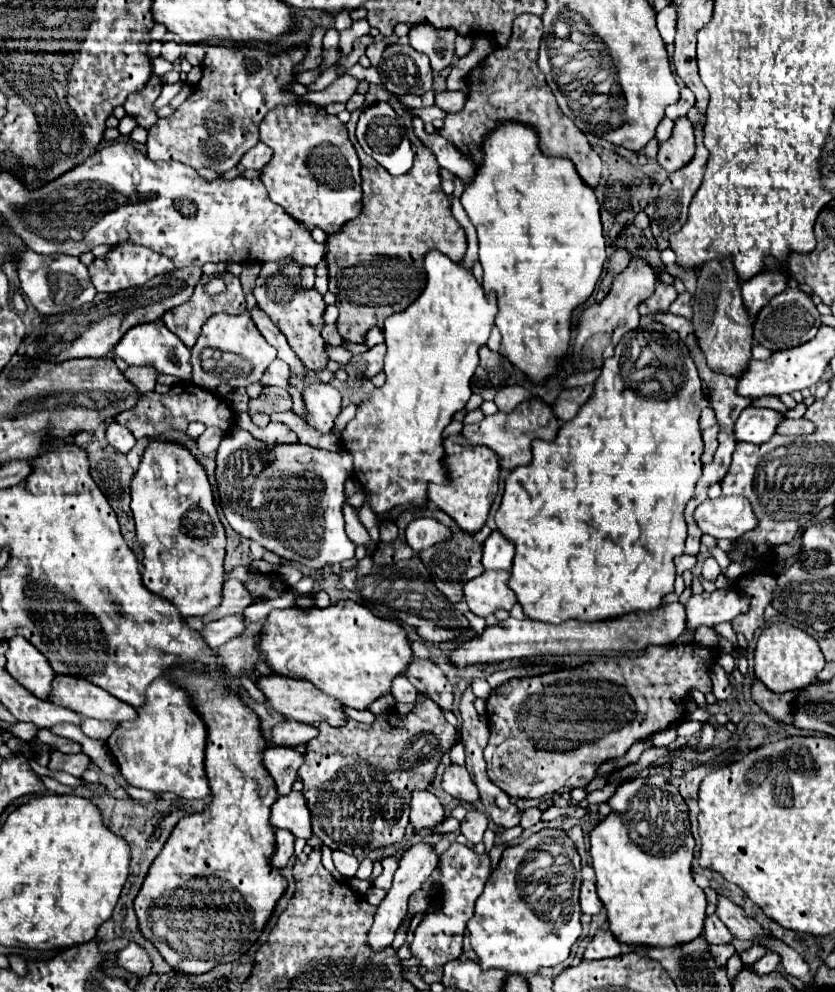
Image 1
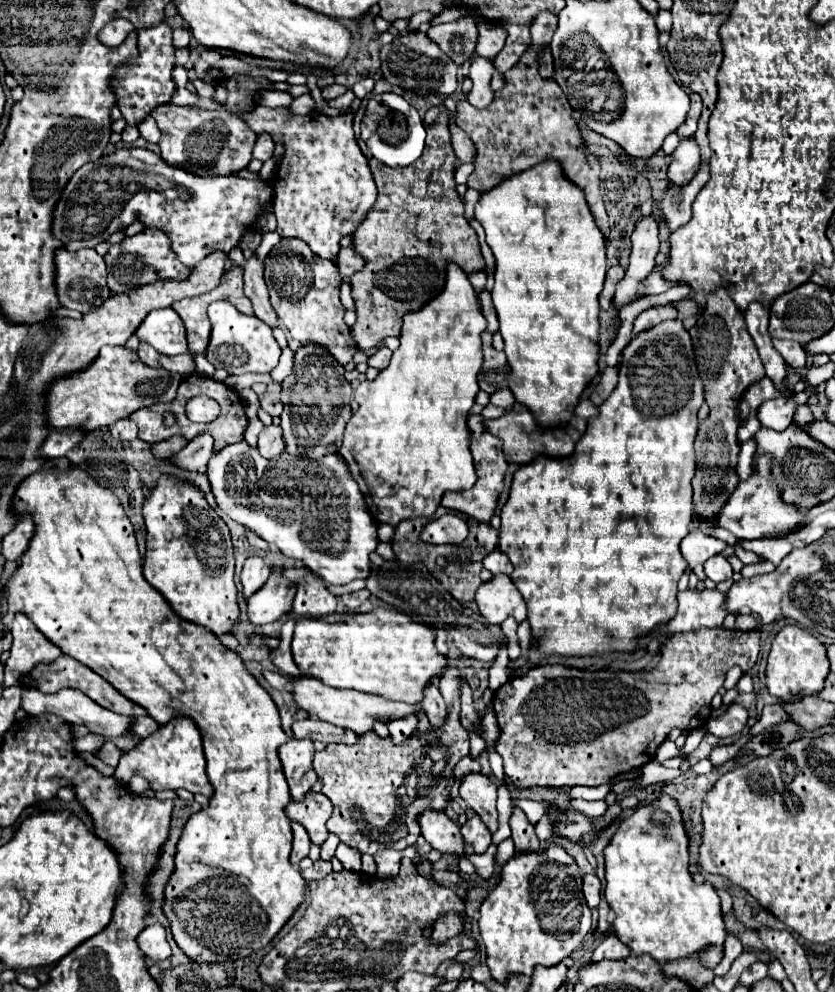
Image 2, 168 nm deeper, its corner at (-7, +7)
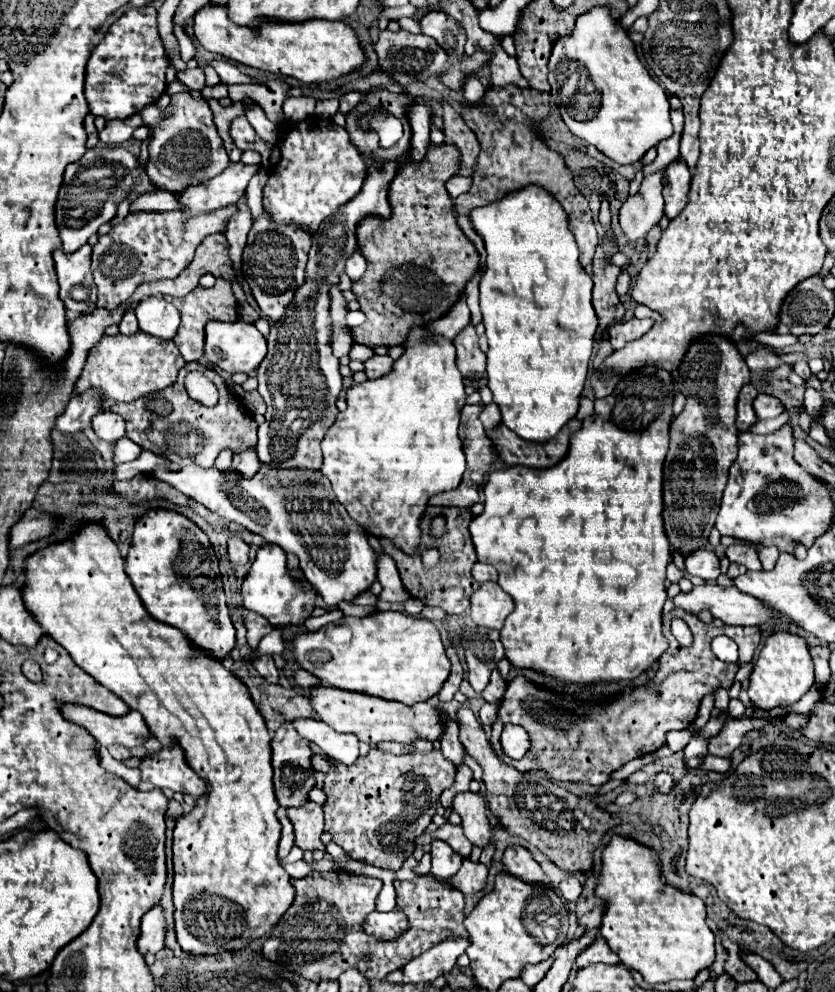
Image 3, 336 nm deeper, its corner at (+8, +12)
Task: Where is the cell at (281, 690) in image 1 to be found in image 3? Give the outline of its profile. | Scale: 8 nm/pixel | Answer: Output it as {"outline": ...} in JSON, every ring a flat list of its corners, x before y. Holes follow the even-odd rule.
{"outline":[[314,688,310,696,312,708,318,712,320,720,332,726,336,732,354,734,360,742,378,744,378,742,398,742,398,744,412,744,418,738,436,742,440,740,444,732,444,714,432,706,430,702,414,704,412,708,392,702,392,700,380,700,376,696,364,696,358,692,344,692,338,688]]}

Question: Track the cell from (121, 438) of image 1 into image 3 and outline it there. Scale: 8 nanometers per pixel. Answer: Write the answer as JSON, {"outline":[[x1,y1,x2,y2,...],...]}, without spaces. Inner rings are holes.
{"outline":[[110,410,94,416,92,428,94,428,96,436,106,440,106,442,116,442,116,440,120,440,126,434,124,432,124,420,122,420,122,416,114,414]]}

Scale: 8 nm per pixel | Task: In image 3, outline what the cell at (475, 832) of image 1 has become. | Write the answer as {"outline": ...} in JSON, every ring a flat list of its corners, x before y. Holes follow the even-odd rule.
{"outline":[[444,824,434,831,427,831,422,836,416,838,415,846,430,844,432,840,444,840,448,846,452,846,462,858,470,856,472,844,468,842,468,838,464,838,462,826,454,826,454,824]]}

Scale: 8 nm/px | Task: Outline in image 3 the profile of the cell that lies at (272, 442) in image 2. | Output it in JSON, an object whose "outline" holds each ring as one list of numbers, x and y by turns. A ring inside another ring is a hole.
{"outline":[[248,448,240,454,236,454,232,458,232,472,236,474,242,474,242,476,254,476,258,470,260,470,260,462,258,462,258,456,256,456,256,450,254,448]]}

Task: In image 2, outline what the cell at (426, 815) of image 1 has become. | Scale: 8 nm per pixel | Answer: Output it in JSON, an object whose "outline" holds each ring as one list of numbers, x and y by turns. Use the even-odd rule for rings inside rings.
{"outline":[[425,809,423,815,419,815,421,835,429,841,429,845,441,853,457,853,463,855,463,837,459,831,459,825,449,819,449,815,443,811]]}

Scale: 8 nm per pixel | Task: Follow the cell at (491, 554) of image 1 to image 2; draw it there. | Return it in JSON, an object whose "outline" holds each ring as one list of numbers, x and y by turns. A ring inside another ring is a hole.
{"outline":[[499,547,495,551,491,551,485,559,483,559,483,567,489,569,493,575,497,573,505,573,509,575,513,571,513,565,507,561,507,555,505,553,499,553]]}

